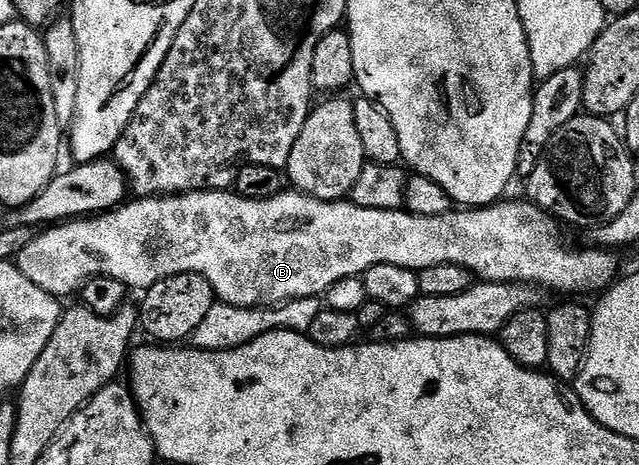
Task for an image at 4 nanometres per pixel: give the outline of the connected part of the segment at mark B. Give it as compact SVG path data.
M206 189L204 191L196 191L195 193L174 193L170 197L139 197L127 200L119 205L117 209L111 209L108 213L99 213L93 217L75 219L43 228L39 232L38 237L32 239L32 243L28 243L28 247L24 247L24 251L20 251L16 264L18 270L24 275L24 279L32 279L32 283L36 283L36 287L40 287L40 291L48 291L48 295L59 299L67 299L66 297L72 296L73 293L75 296L83 285L89 283L92 277L120 279L120 283L124 283L127 290L134 291L134 289L138 289L137 291L145 291L151 289L156 283L160 283L160 279L168 279L172 275L195 273L204 279L208 279L208 283L212 283L214 296L221 304L235 305L245 309L277 307L285 305L288 301L304 299L305 297L321 298L330 290L332 283L340 283L340 279L348 279L349 277L361 277L363 273L366 273L380 263L392 263L396 267L408 267L415 271L427 269L428 267L436 267L440 263L456 263L460 267L467 269L469 273L473 273L475 278L484 281L508 283L509 285L515 283L519 285L532 285L541 287L543 290L555 289L558 293L594 293L593 295L598 295L614 284L619 276L619 254L617 252L597 247L573 249L572 246L565 245L558 238L562 233L563 226L555 218L551 217L549 213L545 213L543 209L539 209L537 205L526 199L521 199L522 201L506 200L502 199L495 204L485 207L466 207L458 211L462 213L451 211L439 217L421 217L420 215L412 215L406 212L405 208L393 209L392 211L372 211L368 207L360 207L354 204L349 199L321 201L315 197L309 197L306 193L299 193L297 191L283 191L272 195L272 199L248 199L247 197L242 197L236 191L224 189Z

